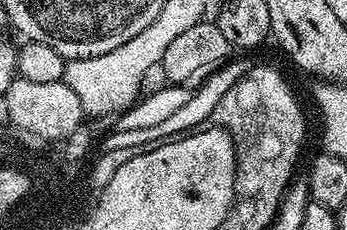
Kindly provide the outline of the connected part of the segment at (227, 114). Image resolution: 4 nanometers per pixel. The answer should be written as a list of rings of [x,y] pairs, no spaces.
[[[255,65],[243,78],[232,80],[226,86],[216,105],[211,107],[210,116],[214,124],[231,134],[236,146],[241,168],[235,174],[235,193],[243,193],[243,201],[276,201],[282,203],[287,186],[296,176],[295,164],[307,137],[307,117],[291,90],[291,85],[271,65]]]

